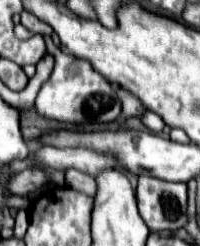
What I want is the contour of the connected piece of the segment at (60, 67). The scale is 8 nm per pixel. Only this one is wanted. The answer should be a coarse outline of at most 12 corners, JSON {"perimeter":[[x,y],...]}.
{"perimeter":[[43,36],[54,59],[35,110],[65,124],[113,122],[111,84]]}

